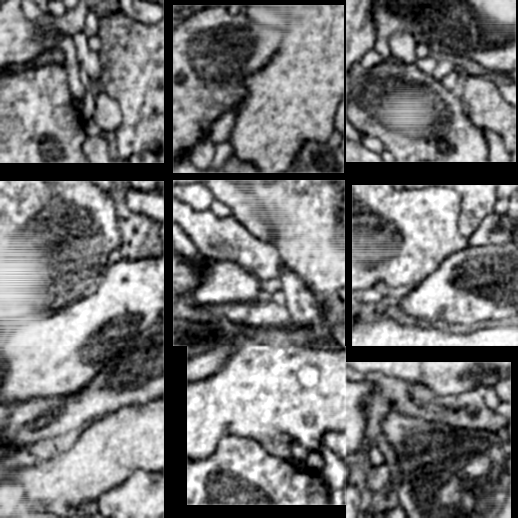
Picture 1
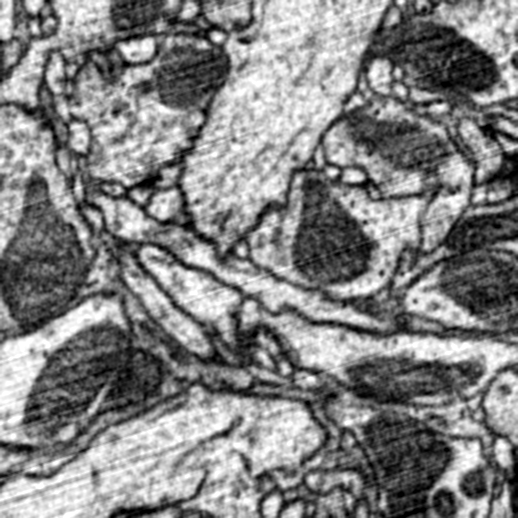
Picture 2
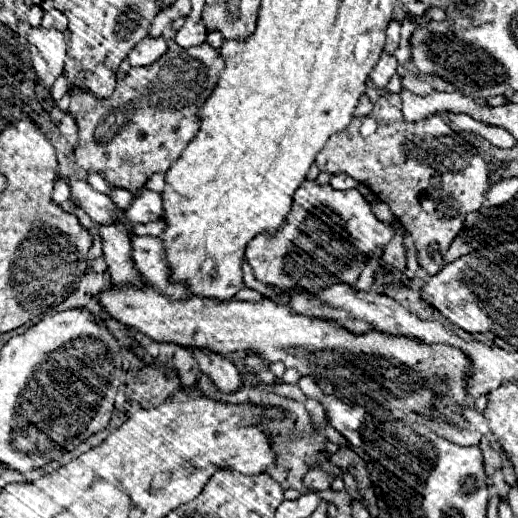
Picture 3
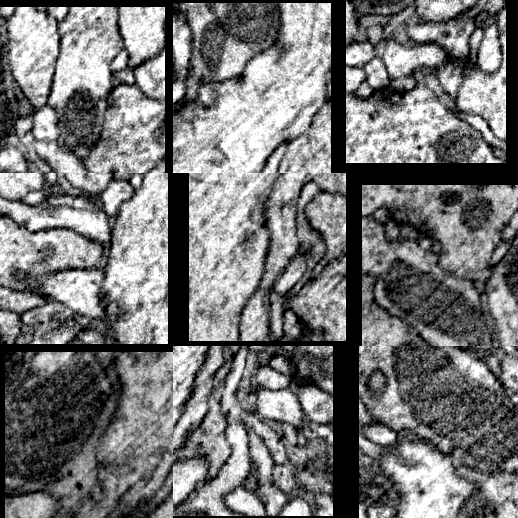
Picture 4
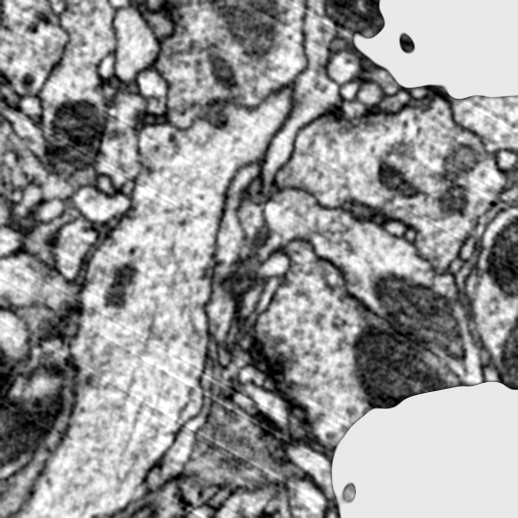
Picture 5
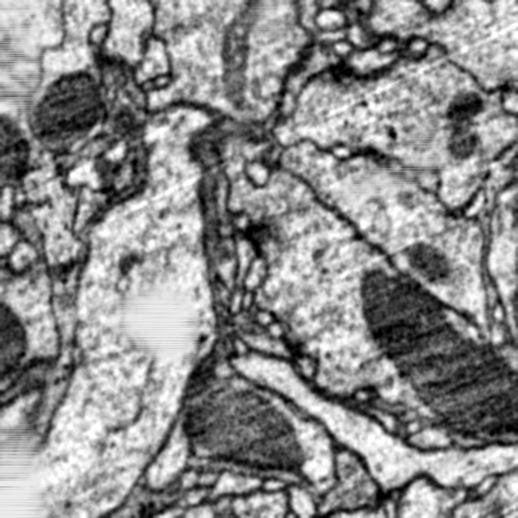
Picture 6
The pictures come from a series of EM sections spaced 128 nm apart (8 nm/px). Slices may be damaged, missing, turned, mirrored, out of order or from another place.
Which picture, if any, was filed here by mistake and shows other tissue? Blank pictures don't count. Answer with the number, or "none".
none

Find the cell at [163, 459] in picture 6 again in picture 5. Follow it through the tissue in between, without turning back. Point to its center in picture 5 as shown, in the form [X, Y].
[175, 459]

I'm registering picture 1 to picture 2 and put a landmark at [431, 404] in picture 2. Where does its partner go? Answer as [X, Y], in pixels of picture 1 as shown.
[448, 400]

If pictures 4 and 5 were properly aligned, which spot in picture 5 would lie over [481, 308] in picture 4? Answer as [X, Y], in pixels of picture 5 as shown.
[447, 302]

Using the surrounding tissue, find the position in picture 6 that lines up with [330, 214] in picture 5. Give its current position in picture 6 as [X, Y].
[333, 168]

